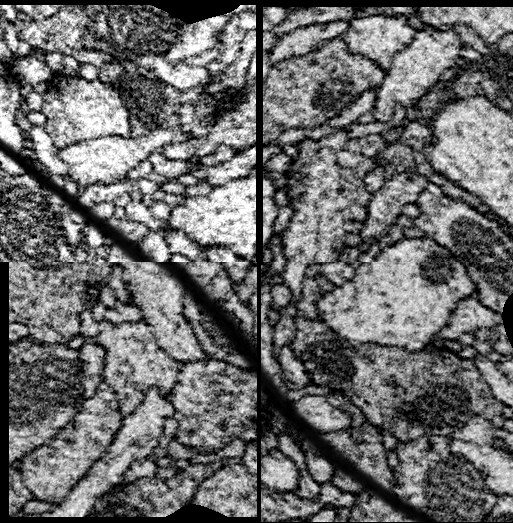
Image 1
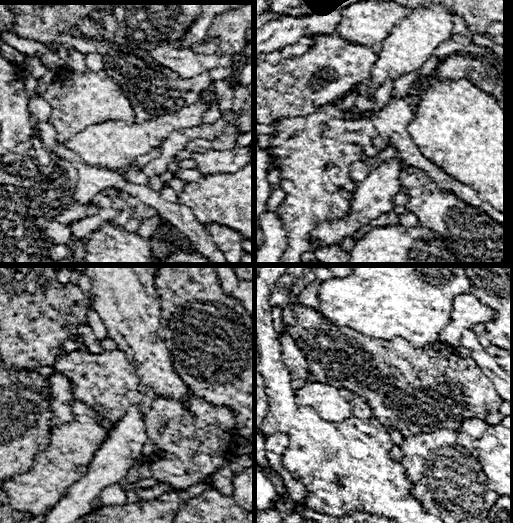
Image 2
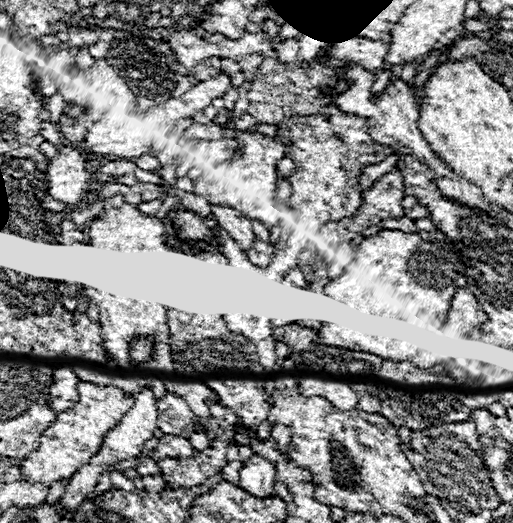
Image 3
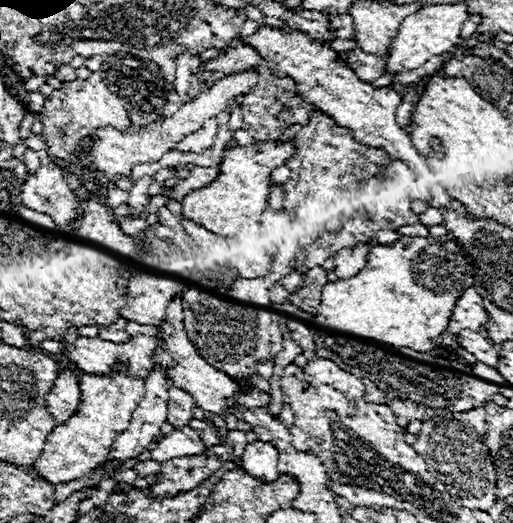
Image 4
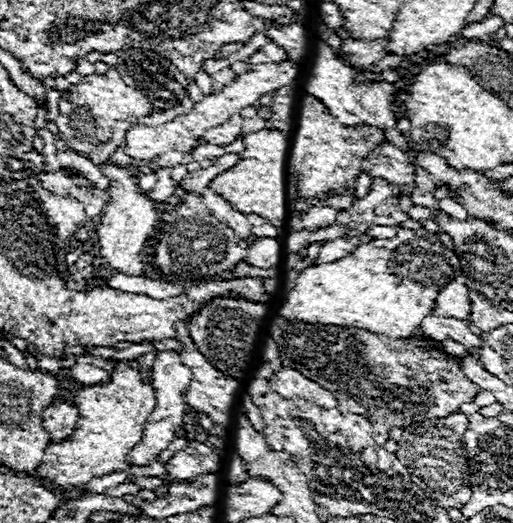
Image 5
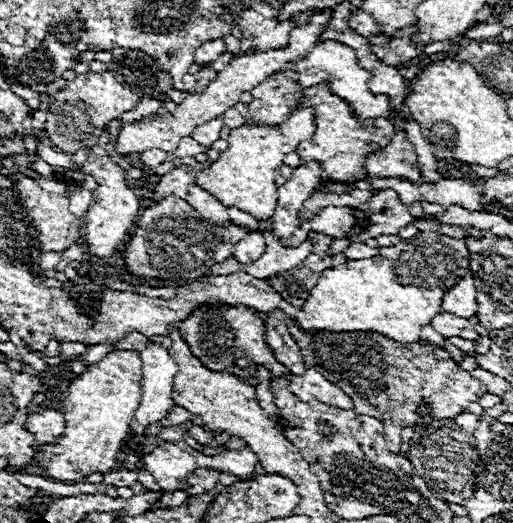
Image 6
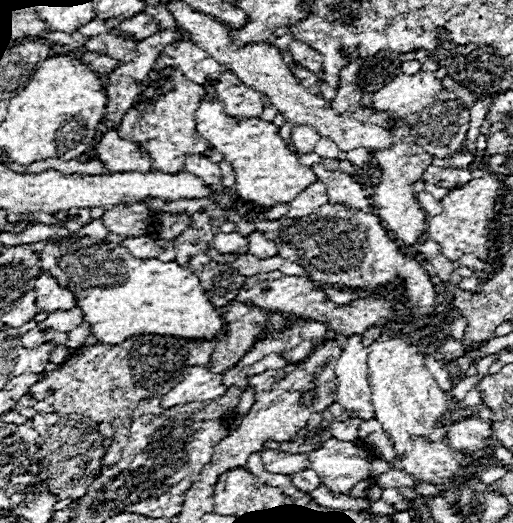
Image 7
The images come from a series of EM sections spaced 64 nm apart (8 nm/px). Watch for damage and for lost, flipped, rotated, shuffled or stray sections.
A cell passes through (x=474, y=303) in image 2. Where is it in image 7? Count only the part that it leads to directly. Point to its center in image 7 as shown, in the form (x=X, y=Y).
(x=49, y=297)

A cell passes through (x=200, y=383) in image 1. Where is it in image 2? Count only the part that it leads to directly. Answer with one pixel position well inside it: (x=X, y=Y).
(x=195, y=441)

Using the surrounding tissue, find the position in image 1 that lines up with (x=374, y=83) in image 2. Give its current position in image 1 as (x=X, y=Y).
(x=387, y=94)

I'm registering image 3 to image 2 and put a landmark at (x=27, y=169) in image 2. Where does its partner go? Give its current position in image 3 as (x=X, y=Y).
(x=41, y=163)

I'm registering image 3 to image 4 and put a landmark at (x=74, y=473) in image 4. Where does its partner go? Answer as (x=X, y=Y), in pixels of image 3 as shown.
(x=69, y=466)

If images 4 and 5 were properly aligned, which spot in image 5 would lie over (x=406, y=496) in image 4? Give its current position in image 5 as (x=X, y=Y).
(x=387, y=502)

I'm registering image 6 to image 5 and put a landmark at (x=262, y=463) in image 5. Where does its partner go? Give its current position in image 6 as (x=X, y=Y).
(x=280, y=466)

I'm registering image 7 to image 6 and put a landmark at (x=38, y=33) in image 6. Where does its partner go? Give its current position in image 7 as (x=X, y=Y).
(x=474, y=33)

